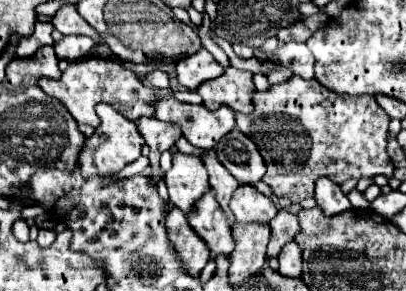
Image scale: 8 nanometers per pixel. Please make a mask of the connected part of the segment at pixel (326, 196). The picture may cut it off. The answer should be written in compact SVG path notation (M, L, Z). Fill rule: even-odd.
M321 177L315 183L315 199L317 199L317 205L323 209L323 213L327 215L335 215L351 209L351 203L347 195L341 191L341 187L327 177Z

